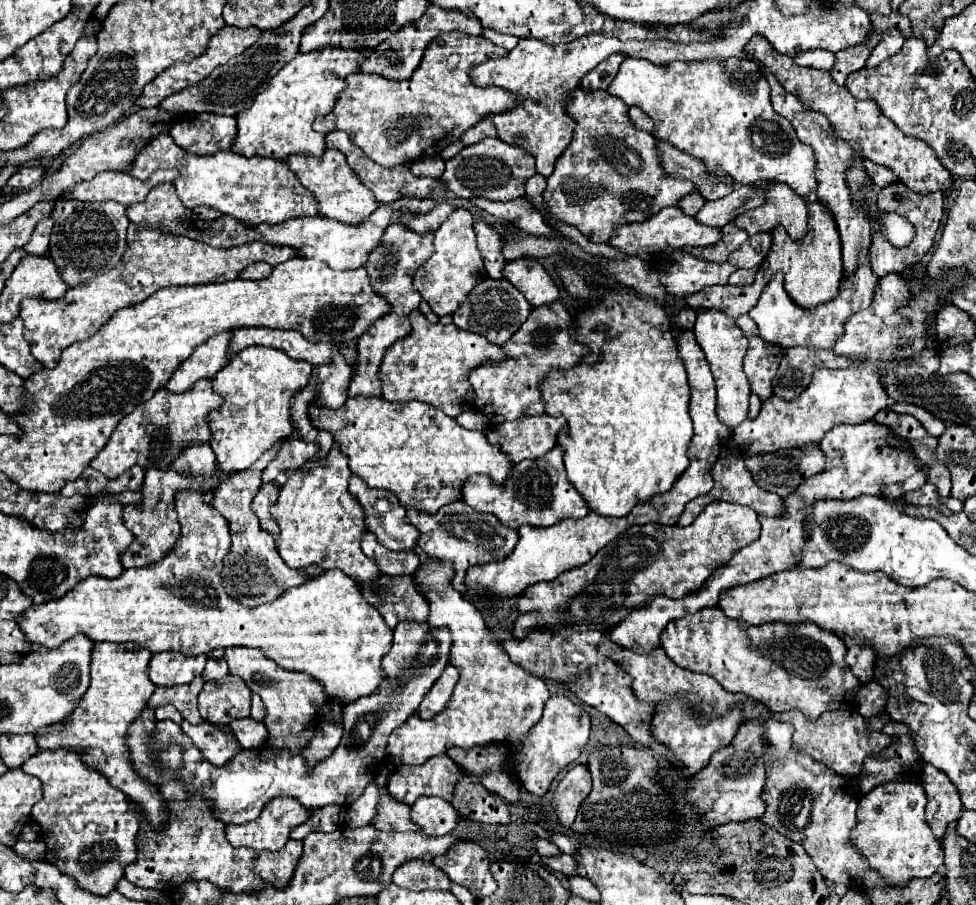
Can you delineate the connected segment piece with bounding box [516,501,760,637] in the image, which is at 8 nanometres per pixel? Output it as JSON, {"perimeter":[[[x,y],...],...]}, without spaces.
{"perimeter":[[[710,503],[688,527],[664,527],[658,523],[632,525],[602,547],[586,565],[566,571],[554,581],[528,587],[518,599],[520,613],[536,613],[542,633],[568,637],[572,631],[610,631],[632,609],[648,605],[656,595],[680,599],[694,593],[732,555],[760,535],[758,515],[750,507],[734,503]]]}

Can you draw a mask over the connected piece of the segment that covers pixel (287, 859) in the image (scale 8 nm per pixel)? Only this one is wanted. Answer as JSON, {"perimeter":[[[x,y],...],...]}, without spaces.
{"perimeter":[[[290,839],[284,849],[276,853],[258,853],[254,861],[254,871],[268,883],[274,883],[278,887],[284,887],[302,855],[302,841]]]}

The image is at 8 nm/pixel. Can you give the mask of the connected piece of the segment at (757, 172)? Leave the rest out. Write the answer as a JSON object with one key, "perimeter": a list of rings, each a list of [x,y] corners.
{"perimeter":[[[626,57],[608,93],[640,107],[654,121],[656,139],[676,145],[712,169],[720,165],[740,185],[780,181],[800,197],[816,191],[814,153],[798,141],[788,119],[772,109],[770,85],[754,59],[730,57],[654,65],[646,59]]]}

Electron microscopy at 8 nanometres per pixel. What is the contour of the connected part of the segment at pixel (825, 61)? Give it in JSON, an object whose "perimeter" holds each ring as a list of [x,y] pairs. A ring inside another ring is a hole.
{"perimeter":[[[810,49],[806,53],[800,53],[794,57],[796,65],[816,67],[816,69],[832,69],[834,65],[834,53],[826,49]]]}

